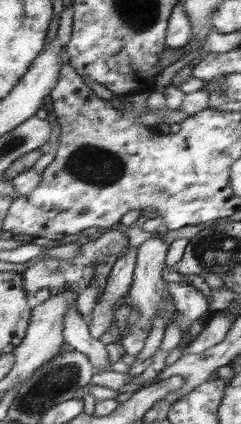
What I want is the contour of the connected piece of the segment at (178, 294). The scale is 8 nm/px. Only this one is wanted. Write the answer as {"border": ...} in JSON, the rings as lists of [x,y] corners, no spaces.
{"border":[[[167,282],[167,289],[174,300],[177,317],[167,326],[161,346],[151,356],[151,365],[143,373],[138,374],[130,383],[145,383],[154,377],[166,366],[167,356],[183,341],[185,331],[188,331],[191,323],[199,319],[205,311],[209,310],[208,299],[198,287],[192,283],[183,284]]]}

